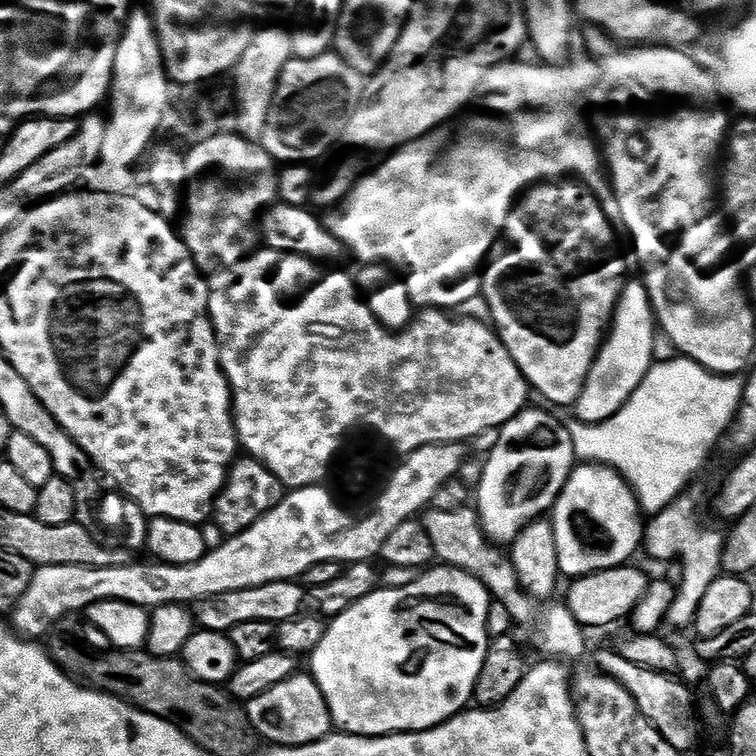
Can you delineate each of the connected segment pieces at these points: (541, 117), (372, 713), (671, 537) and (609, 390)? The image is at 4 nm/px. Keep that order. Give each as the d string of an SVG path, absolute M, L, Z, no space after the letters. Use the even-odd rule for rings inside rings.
M559 107L517 112L514 116L503 118L468 120L457 128L441 126L413 144L397 148L377 172L369 176L367 173L356 181L355 188L338 210L327 213L330 234L334 234L334 238L338 238L349 253L353 252L361 265L383 264L393 269L404 268L402 279L406 290L413 305L421 309L453 310L470 303L475 296L477 299L481 295L477 273L497 247L517 200L528 189L545 182L575 178L583 182L597 199L605 199L604 212L609 220L620 220L618 198L611 191L609 177L602 171L602 156L597 141L590 128L588 133L583 118L572 111L576 110Z
M432 566L423 574L417 575L416 580L410 582L410 586L377 587L375 592L362 598L362 602L354 602L350 610L331 617L330 623L324 629L322 642L318 642L316 649L310 653L310 661L312 660L310 675L326 698L333 725L341 733L354 736L393 736L396 732L424 732L427 728L436 728L439 724L445 724L450 717L465 711L473 699L478 674L482 674L482 666L486 662L486 650L490 643L488 615L492 603L494 603L492 595L488 593L488 588L477 576L471 576L457 568Z
M685 490L680 493L680 497L666 506L661 512L655 513L647 521L644 529L644 538L642 541L643 555L648 555L652 560L662 560L661 562L680 561L683 569L682 584L676 590L676 597L668 611L667 627L672 628L688 628L691 629L696 622L696 611L705 596L706 590L710 590L710 582L714 582L717 576L721 575L724 567L724 546L726 543L725 533L719 532L716 528L707 528L703 520L696 516L703 508L706 508L706 500L704 504L704 496L700 492L692 492L693 490Z
M631 279L620 292L607 338L587 375L582 394L574 405L575 419L579 423L601 424L625 405L655 363L653 350L657 337L658 325L649 292L641 279Z

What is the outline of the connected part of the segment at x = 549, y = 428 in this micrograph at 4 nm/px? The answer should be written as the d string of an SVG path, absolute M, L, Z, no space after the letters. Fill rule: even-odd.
M531 408L518 413L499 429L497 436L500 437L497 438L488 461L483 461L481 482L474 492L474 507L480 513L480 525L483 526L488 539L497 546L511 546L534 521L551 513L570 478L572 469L578 464L571 431L567 427L563 428L550 413Z

